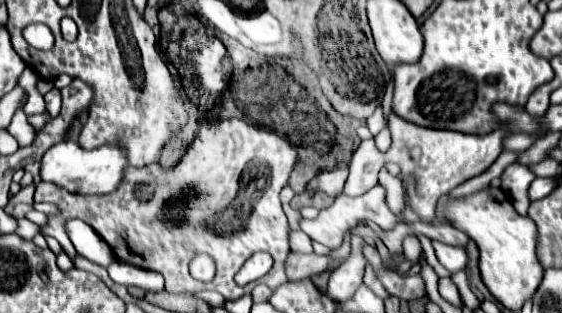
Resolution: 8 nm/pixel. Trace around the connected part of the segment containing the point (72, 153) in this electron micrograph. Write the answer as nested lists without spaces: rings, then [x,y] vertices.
[[[61,141],[55,143],[41,159],[41,179],[43,181],[53,181],[71,193],[111,193],[117,189],[123,171],[127,167],[125,151],[117,145],[105,145],[93,151],[81,149],[75,141]]]

